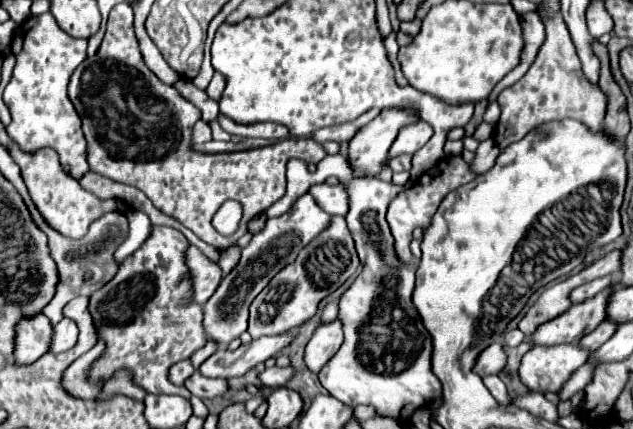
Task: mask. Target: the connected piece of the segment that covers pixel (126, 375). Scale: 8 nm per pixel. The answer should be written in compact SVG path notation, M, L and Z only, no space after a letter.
M120 369L116 371L106 383L104 383L104 389L102 389L102 399L110 397L110 395L116 395L116 393L122 393L122 395L128 395L132 399L144 399L148 393L134 381L134 375L132 371L128 369Z

